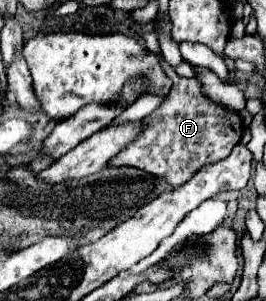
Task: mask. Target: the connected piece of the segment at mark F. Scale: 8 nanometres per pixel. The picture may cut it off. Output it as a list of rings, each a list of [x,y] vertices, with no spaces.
[[[159,55],[161,67],[171,77],[173,87],[165,103],[147,117],[147,129],[143,137],[129,145],[111,161],[111,165],[131,165],[139,167],[155,177],[165,179],[173,187],[183,185],[199,165],[207,165],[207,161],[219,161],[231,153],[231,149],[241,141],[245,125],[239,111],[225,109],[223,105],[213,103],[201,89],[199,79],[179,77],[175,69]]]

